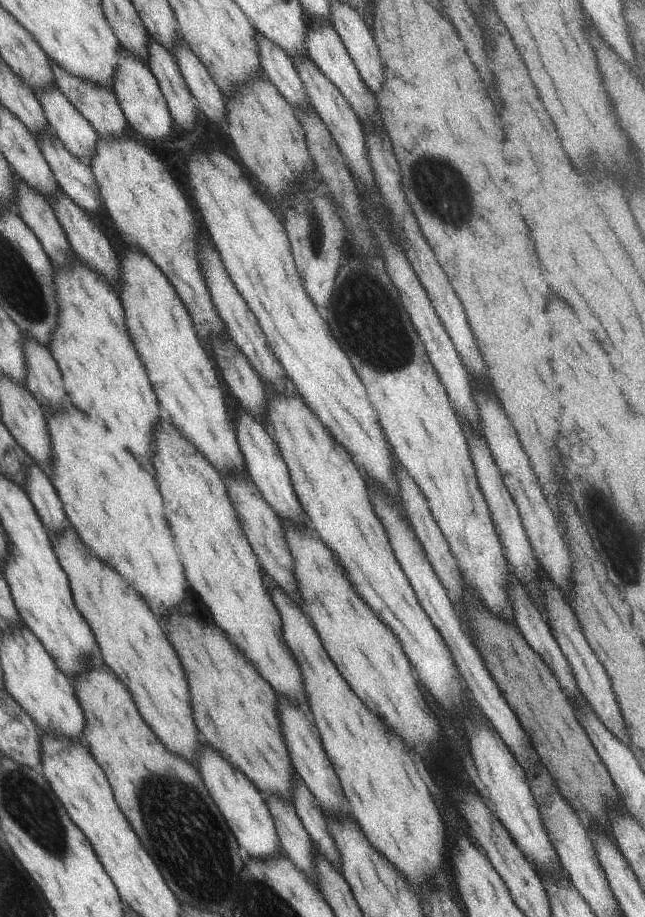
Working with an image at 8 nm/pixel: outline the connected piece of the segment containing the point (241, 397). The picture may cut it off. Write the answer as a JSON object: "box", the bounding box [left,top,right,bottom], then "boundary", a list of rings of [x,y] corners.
{"box":[211,339,268,422],"boundary":[[[214,339],[211,345],[220,374],[232,396],[242,409],[264,422],[268,396],[266,384],[231,340]]]}

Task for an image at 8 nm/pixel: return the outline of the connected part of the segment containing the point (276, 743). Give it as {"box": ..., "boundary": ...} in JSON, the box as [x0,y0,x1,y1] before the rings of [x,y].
{"box":[162,610,295,800],"boundary":[[[180,610],[178,614],[170,614],[162,618],[164,628],[168,630],[168,640],[172,642],[182,668],[186,672],[188,688],[190,688],[190,704],[197,728],[197,739],[206,745],[219,750],[240,772],[251,780],[264,798],[268,795],[276,795],[290,800],[293,784],[295,783],[294,770],[287,751],[287,746],[282,740],[280,722],[276,714],[276,692],[270,688],[270,684],[256,672],[256,668],[248,662],[248,658],[238,652],[238,648],[226,638],[224,632],[216,632],[214,624],[198,622],[188,610]]]}

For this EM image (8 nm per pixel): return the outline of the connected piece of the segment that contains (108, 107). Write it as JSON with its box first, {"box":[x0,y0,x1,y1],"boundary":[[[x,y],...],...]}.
{"box":[50,61,127,138],"boundary":[[[54,61],[50,62],[54,86],[68,97],[72,106],[94,127],[99,136],[104,138],[121,137],[124,134],[127,120],[113,89],[81,79],[79,76],[70,74],[67,70],[64,70],[64,67],[58,66]]]}

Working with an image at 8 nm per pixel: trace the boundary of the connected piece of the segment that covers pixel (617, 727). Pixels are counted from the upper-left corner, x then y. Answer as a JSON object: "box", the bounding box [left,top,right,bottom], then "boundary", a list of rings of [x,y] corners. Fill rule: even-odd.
{"box":[539,568,629,746],"boundary":[[[540,568],[540,578],[539,589],[541,590],[541,602],[545,607],[547,623],[560,650],[564,653],[572,669],[581,696],[596,713],[596,716],[604,723],[604,726],[610,729],[612,734],[615,734],[625,745],[629,746],[627,727],[624,724],[620,707],[616,702],[607,671],[604,670],[602,663],[590,648],[586,637],[583,635],[577,616],[569,605],[567,598],[563,595],[563,592],[557,587],[556,583],[553,583],[548,578],[548,574],[542,572],[542,568]]]}

